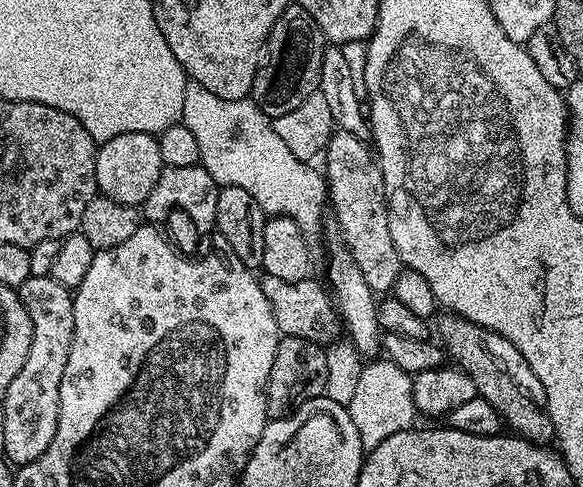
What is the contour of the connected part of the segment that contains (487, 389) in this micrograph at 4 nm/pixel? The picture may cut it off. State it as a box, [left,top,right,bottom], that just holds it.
[438,313,554,445]

